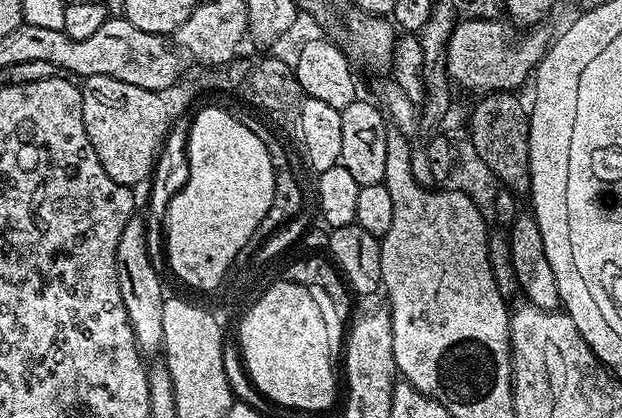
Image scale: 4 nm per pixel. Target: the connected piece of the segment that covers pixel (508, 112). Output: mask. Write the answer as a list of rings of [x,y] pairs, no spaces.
[[[511,92],[485,93],[473,108],[468,120],[468,139],[480,159],[494,171],[499,183],[518,194],[527,195],[529,182],[529,111]]]

